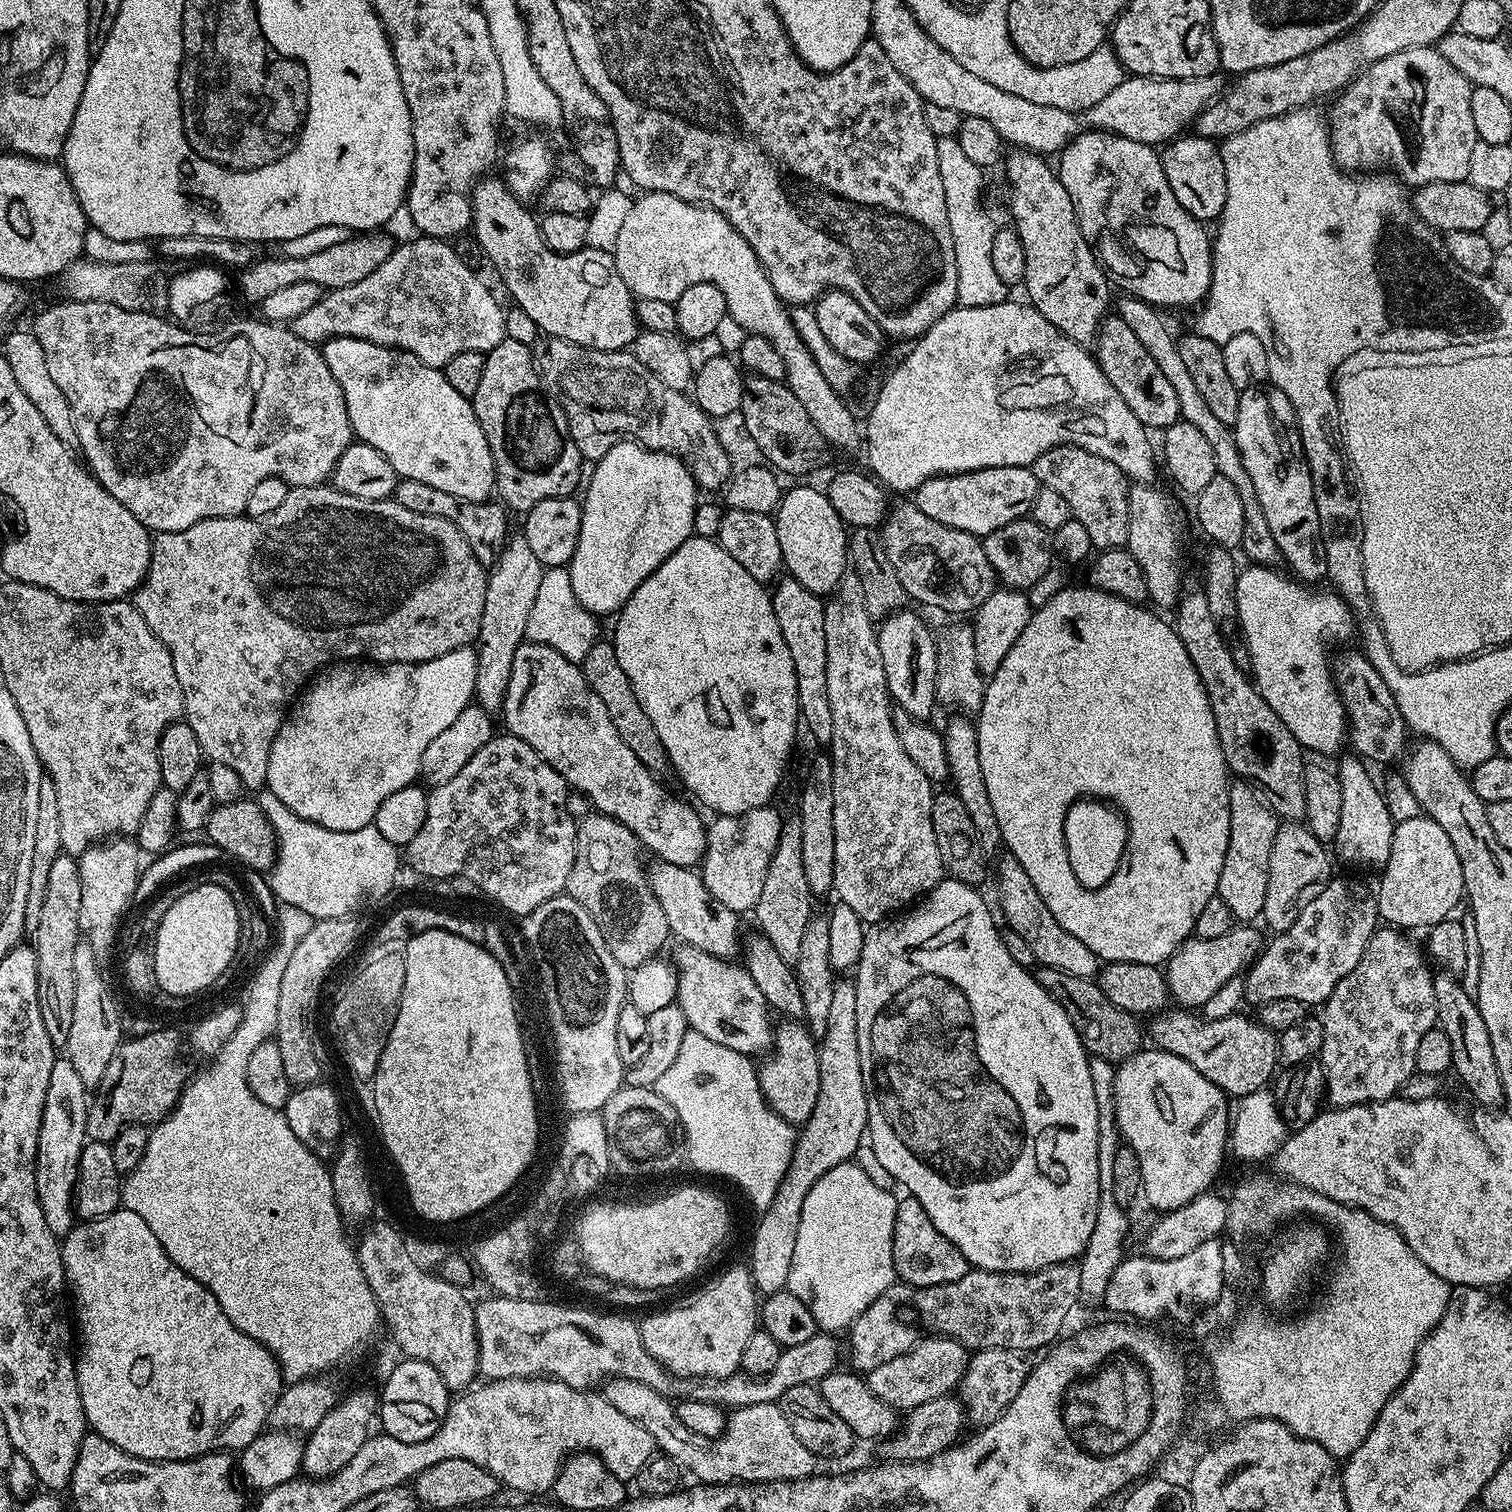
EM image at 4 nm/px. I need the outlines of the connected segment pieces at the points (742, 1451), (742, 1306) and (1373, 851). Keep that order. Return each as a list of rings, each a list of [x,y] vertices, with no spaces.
[[[617,1376],[605,1383],[602,1394],[626,1418],[634,1418],[663,1455],[674,1458],[685,1473],[702,1484],[734,1484],[737,1482],[767,1482],[770,1480],[804,1480],[817,1471],[818,1457],[802,1444],[779,1403],[758,1402],[758,1406],[731,1409],[724,1425],[723,1436],[694,1434],[682,1426],[676,1404],[642,1382]]]
[[[747,1267],[728,1268],[717,1280],[712,1280],[689,1304],[656,1312],[638,1324],[640,1337],[651,1354],[661,1366],[677,1378],[694,1380],[721,1380],[740,1371],[742,1350],[750,1334],[758,1331],[758,1293],[752,1282],[752,1273]]]
[[[1341,755],[1340,768],[1335,769],[1338,782],[1342,786],[1342,818],[1338,821],[1338,834],[1334,841],[1335,855],[1348,864],[1357,864],[1360,868],[1383,869],[1390,858],[1392,835],[1396,829],[1390,810],[1384,801],[1379,783],[1372,781],[1368,773],[1369,765],[1355,755]]]

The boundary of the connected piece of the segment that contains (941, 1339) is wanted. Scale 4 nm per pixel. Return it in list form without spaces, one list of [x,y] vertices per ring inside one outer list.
[[[929,1335],[906,1354],[898,1354],[898,1358],[882,1362],[882,1366],[874,1366],[874,1370],[867,1372],[866,1379],[872,1393],[890,1407],[897,1410],[917,1408],[922,1402],[934,1402],[934,1398],[949,1395],[959,1385],[969,1355],[969,1349],[949,1336]]]

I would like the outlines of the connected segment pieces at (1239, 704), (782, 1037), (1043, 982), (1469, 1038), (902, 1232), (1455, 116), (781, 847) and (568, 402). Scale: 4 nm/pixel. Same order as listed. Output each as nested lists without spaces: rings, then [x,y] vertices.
[[[1203,590],[1185,591],[1175,605],[1176,620],[1174,627],[1178,638],[1182,638],[1182,646],[1186,646],[1186,654],[1190,654],[1190,662],[1194,662],[1194,670],[1198,670],[1198,678],[1206,690],[1206,698],[1210,702],[1210,710],[1214,710],[1214,726],[1218,730],[1218,742],[1222,746],[1224,761],[1228,763],[1228,771],[1233,777],[1245,780],[1252,785],[1264,799],[1264,803],[1276,813],[1277,817],[1288,822],[1303,821],[1306,810],[1304,794],[1304,770],[1306,767],[1305,749],[1301,748],[1298,738],[1286,730],[1286,722],[1266,706],[1262,694],[1257,690],[1249,673],[1244,672],[1234,662],[1229,641],[1224,639],[1218,630],[1214,617],[1210,614],[1210,606],[1206,606],[1206,594]]]
[[[784,1022],[775,1029],[772,1047],[763,1057],[764,1065],[759,1065],[760,1089],[766,1102],[779,1116],[793,1126],[804,1125],[818,1102],[818,1047],[817,1037],[800,1022]]]
[[[1043,966],[1037,967],[1034,975],[1036,981],[1042,986],[1042,990],[1046,990],[1046,994],[1050,994],[1050,998],[1054,998],[1054,1002],[1058,1002],[1058,1006],[1062,1006],[1062,1010],[1066,1010],[1066,1018],[1070,1018],[1074,1030],[1078,1030],[1078,1038],[1084,1043],[1085,1050],[1093,1057],[1119,1062],[1129,1060],[1135,1052],[1141,1051],[1140,1032],[1142,1036],[1142,1024],[1141,1028],[1139,1024],[1141,1021],[1135,1015],[1110,1002],[1095,979],[1078,978],[1074,974],[1066,974],[1062,970],[1054,970]]]
[[[1437,971],[1431,977],[1436,999],[1436,1023],[1450,1038],[1450,1047],[1454,1053],[1452,1072],[1464,1083],[1464,1088],[1477,1100],[1484,1110],[1496,1110],[1505,1103],[1502,1090],[1502,1078],[1498,1074],[1498,1062],[1494,1062],[1494,1046],[1490,1046],[1490,1034],[1475,999],[1460,985],[1459,979],[1448,972]]]
[[[905,1195],[896,1202],[892,1257],[897,1277],[916,1288],[958,1282],[962,1274],[970,1271],[968,1259],[962,1254],[962,1250],[958,1250],[958,1246],[954,1246],[954,1242],[950,1242],[950,1238],[946,1238],[946,1234],[942,1234],[942,1230],[938,1230],[934,1222],[930,1222],[926,1210],[922,1210],[922,1202],[910,1195]]]
[[[1432,46],[1404,49],[1374,62],[1331,101],[1332,113],[1327,113],[1326,119],[1330,125],[1332,154],[1336,157],[1337,164],[1379,166],[1405,186],[1467,180],[1470,154],[1478,139],[1474,130],[1474,118],[1470,115],[1470,94],[1473,87]]]
[[[792,818],[780,832],[778,850],[774,850],[774,858],[770,858],[766,882],[762,885],[762,894],[758,894],[754,909],[754,917],[756,916],[757,922],[760,923],[759,931],[766,938],[770,938],[774,950],[778,950],[778,955],[787,964],[796,963],[802,933],[806,931],[806,926],[814,915],[812,903],[814,897],[806,882],[806,870],[802,866],[802,830],[799,819]]]
[[[549,339],[547,343],[544,353],[541,356],[539,353],[538,356],[540,382],[565,409],[572,410],[572,407],[576,407],[578,411],[584,412],[585,418],[600,432],[617,432],[617,437],[635,440],[636,443],[651,448],[653,452],[671,452],[680,457],[684,465],[691,468],[692,477],[705,493],[716,492],[720,487],[721,491],[731,481],[734,467],[732,468],[727,450],[720,445],[720,440],[712,429],[713,417],[705,414],[691,395],[666,386],[666,382],[650,374],[650,370],[646,370],[646,366],[642,366],[642,362],[638,362],[631,351],[603,352],[583,348],[565,340]]]

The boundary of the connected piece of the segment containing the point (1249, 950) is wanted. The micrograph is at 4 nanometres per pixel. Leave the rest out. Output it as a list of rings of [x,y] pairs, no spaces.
[[[1237,923],[1226,934],[1222,934],[1219,938],[1210,938],[1209,940],[1201,940],[1199,938],[1189,938],[1185,940],[1184,945],[1166,961],[1166,977],[1168,981],[1168,995],[1173,1001],[1180,1003],[1188,1010],[1203,1009],[1206,1002],[1210,1002],[1210,998],[1214,998],[1214,994],[1218,994],[1218,990],[1222,990],[1222,986],[1226,986],[1226,982],[1237,979],[1245,970],[1252,967],[1252,963],[1256,961],[1256,957],[1260,955],[1266,940],[1260,937],[1260,932],[1256,926],[1249,926],[1247,923]]]

